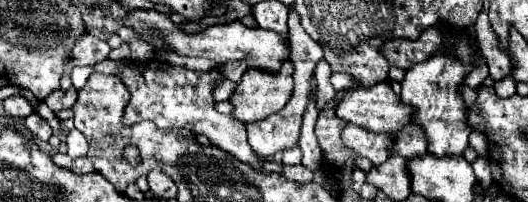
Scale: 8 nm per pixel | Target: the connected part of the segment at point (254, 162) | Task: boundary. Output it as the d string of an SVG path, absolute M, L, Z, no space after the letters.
M131 61L127 63L125 71L119 77L129 87L129 93L131 93L129 107L125 107L125 125L133 125L133 123L141 123L149 119L163 129L179 127L179 129L189 129L193 133L203 133L213 145L221 147L225 153L231 153L239 161L251 165L255 171L261 171L261 173L277 171L277 163L261 159L249 147L247 129L243 123L237 123L231 115L221 115L215 111L211 89L221 79L221 75L187 71L183 67L173 67L173 65L155 63L155 61L147 61L147 63Z

